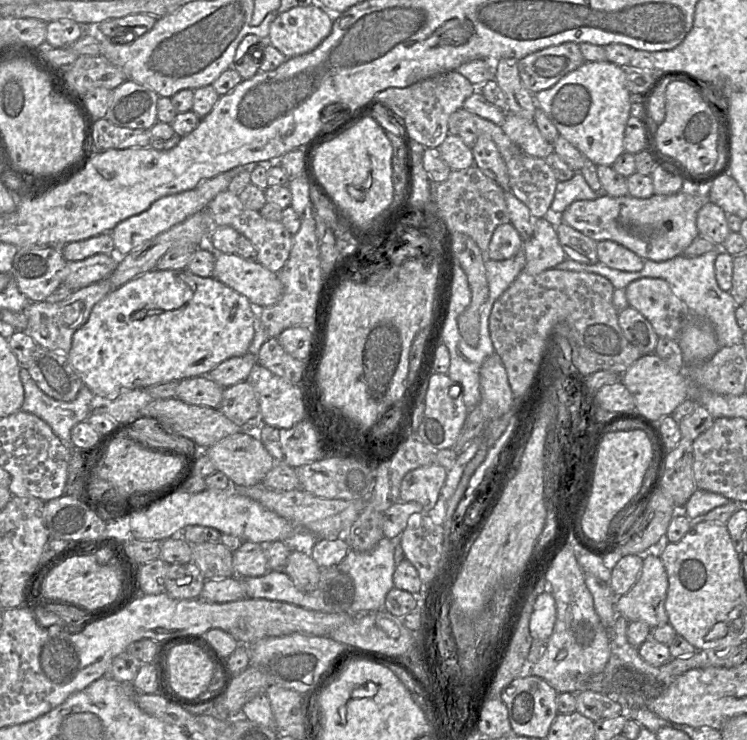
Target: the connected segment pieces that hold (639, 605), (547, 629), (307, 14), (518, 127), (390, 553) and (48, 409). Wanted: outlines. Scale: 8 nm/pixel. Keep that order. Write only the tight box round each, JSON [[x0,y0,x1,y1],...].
[[615,539,668,629],[529,591,556,640],[266,4,333,58],[501,113,554,159],[337,534,400,614],[20,366,95,450]]

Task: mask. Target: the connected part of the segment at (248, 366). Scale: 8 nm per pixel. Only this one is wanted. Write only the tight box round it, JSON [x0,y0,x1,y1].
[207,353,257,388]

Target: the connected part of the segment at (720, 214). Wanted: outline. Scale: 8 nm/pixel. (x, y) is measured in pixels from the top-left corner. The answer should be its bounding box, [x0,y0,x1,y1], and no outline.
[696,202,730,245]

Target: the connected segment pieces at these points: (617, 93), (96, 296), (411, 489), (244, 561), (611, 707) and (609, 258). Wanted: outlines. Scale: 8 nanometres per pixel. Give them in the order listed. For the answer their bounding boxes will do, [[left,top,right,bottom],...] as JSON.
[[534,61,630,166],[23,277,112,357],[400,464,447,512],[233,541,269,577],[575,690,623,722],[597,240,644,272]]

